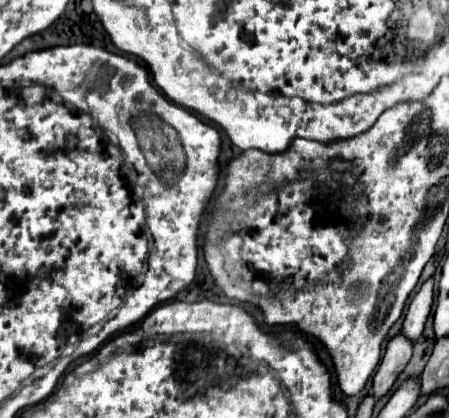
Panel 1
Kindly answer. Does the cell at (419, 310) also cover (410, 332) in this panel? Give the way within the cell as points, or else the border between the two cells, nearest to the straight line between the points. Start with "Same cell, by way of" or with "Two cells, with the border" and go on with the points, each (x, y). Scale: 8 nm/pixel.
Same cell, by way of (418, 321)

